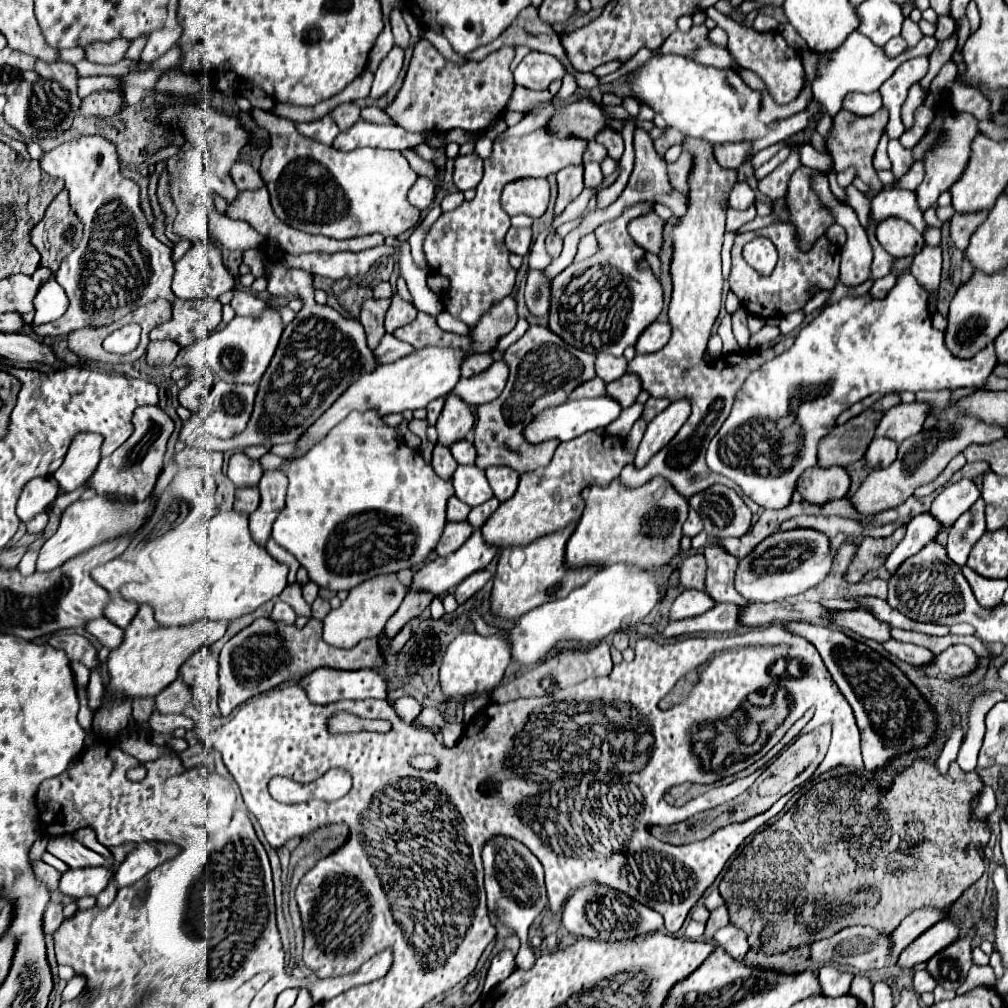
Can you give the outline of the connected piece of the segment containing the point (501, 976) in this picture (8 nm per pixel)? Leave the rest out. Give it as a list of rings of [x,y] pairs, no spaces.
[[[510,950],[498,952],[490,962],[490,968],[488,968],[488,974],[486,974],[486,980],[484,980],[484,992],[488,992],[490,988],[494,988],[502,980],[506,980],[514,970],[516,970],[514,954]]]

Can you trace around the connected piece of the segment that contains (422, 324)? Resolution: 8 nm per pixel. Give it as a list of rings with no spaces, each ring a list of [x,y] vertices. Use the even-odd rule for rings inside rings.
[[[418,312],[416,320],[404,328],[398,328],[394,336],[402,342],[412,344],[414,348],[424,346],[468,346],[468,336],[458,336],[438,328],[434,316]]]

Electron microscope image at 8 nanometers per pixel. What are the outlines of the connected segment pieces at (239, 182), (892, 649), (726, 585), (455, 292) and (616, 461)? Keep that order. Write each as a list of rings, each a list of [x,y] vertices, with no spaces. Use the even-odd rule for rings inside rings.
[[[236,162],[230,168],[230,176],[232,176],[232,180],[234,180],[234,184],[236,184],[238,190],[258,190],[258,188],[264,186],[260,172],[254,170],[246,162]]]
[[[886,640],[882,642],[884,650],[892,656],[896,656],[898,660],[902,662],[908,662],[908,664],[928,664],[928,660],[932,660],[932,652],[926,650],[926,648],[920,648],[916,644],[904,644],[904,642],[898,642],[898,640]]]
[[[712,544],[704,546],[706,556],[706,588],[704,592],[714,602],[730,602],[730,604],[746,604],[744,598],[732,588],[732,576],[738,560],[732,560],[728,552],[720,552],[720,548],[712,548]]]
[[[540,128],[526,136],[494,140],[492,154],[484,160],[484,178],[470,202],[462,202],[454,212],[444,212],[426,232],[424,258],[434,274],[446,276],[450,288],[444,294],[444,310],[464,324],[476,324],[490,304],[508,296],[516,282],[516,270],[508,264],[504,236],[510,228],[510,216],[500,206],[500,194],[508,182],[520,178],[546,178],[566,166],[580,166],[584,140],[556,140],[550,128]]]
[[[588,432],[576,440],[570,440],[568,444],[560,444],[548,466],[520,476],[516,494],[502,502],[482,526],[484,540],[500,548],[524,546],[540,536],[568,526],[570,522],[578,522],[584,512],[584,500],[580,492],[588,484],[610,484],[610,480],[618,478],[622,468],[632,462],[634,454],[626,450],[624,440],[610,434]]]

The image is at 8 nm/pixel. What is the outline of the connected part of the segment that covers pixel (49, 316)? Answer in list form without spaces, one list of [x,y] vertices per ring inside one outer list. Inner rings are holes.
[[[48,278],[44,286],[38,288],[34,298],[34,310],[36,310],[34,322],[44,324],[58,320],[66,308],[68,308],[68,298],[64,288],[56,282],[56,278]]]

